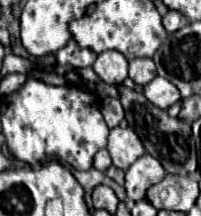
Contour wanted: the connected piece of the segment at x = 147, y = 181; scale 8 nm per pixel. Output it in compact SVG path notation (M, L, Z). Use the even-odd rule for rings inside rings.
M149 154L137 158L125 174L125 190L131 200L143 200L149 186L161 182L165 178L165 170L161 162Z

